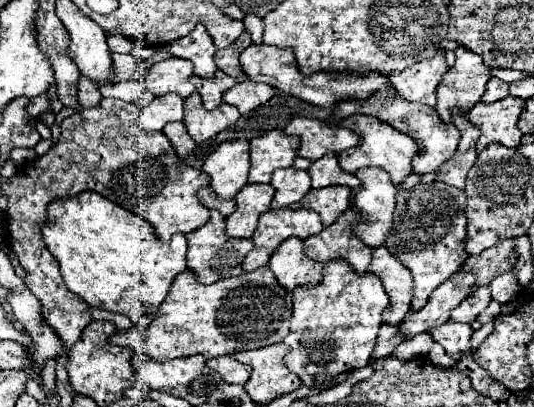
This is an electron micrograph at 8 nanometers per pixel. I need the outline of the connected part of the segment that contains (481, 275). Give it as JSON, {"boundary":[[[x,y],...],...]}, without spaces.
{"boundary":[[[503,239],[497,245],[489,247],[481,255],[471,255],[463,269],[471,269],[475,273],[477,283],[475,285],[489,285],[497,275],[511,271],[517,261],[515,251],[515,239]]]}

